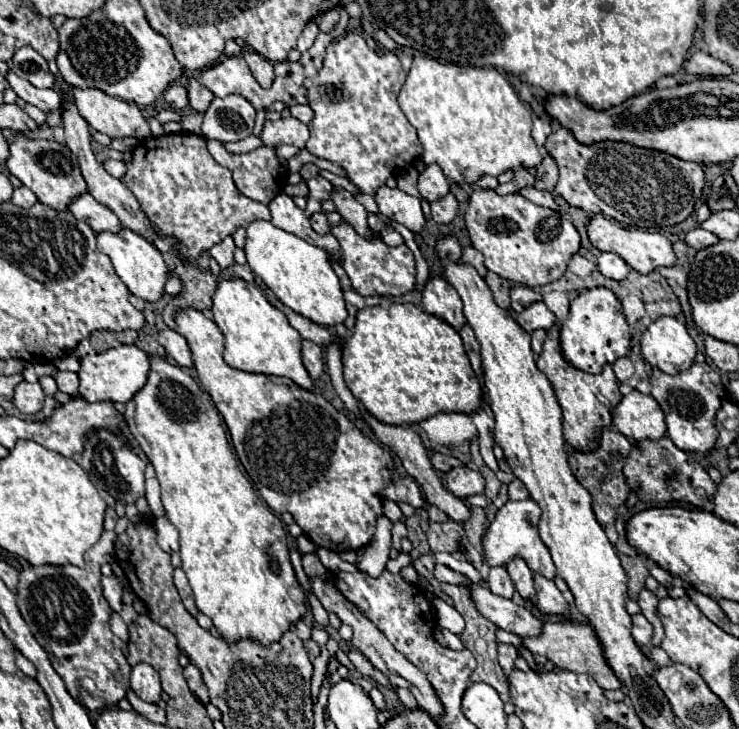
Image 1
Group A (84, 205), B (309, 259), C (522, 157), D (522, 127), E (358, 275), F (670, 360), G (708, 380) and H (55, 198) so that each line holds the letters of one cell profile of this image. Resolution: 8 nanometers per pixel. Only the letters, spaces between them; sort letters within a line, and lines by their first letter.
A
B
C D
E
F
G
H

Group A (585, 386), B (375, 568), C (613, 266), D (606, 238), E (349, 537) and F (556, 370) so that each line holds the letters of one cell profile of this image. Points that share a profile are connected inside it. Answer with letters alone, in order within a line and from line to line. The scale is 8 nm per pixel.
A F
B
C
D
E

